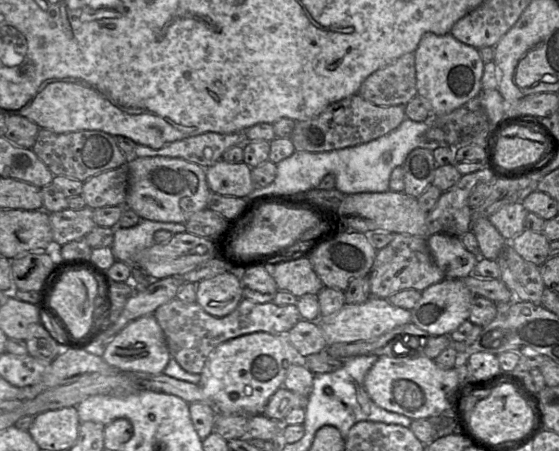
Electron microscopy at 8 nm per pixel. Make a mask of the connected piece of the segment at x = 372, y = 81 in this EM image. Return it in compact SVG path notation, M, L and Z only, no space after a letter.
M414 52L373 72L363 81L357 94L378 106L407 104L417 94Z

